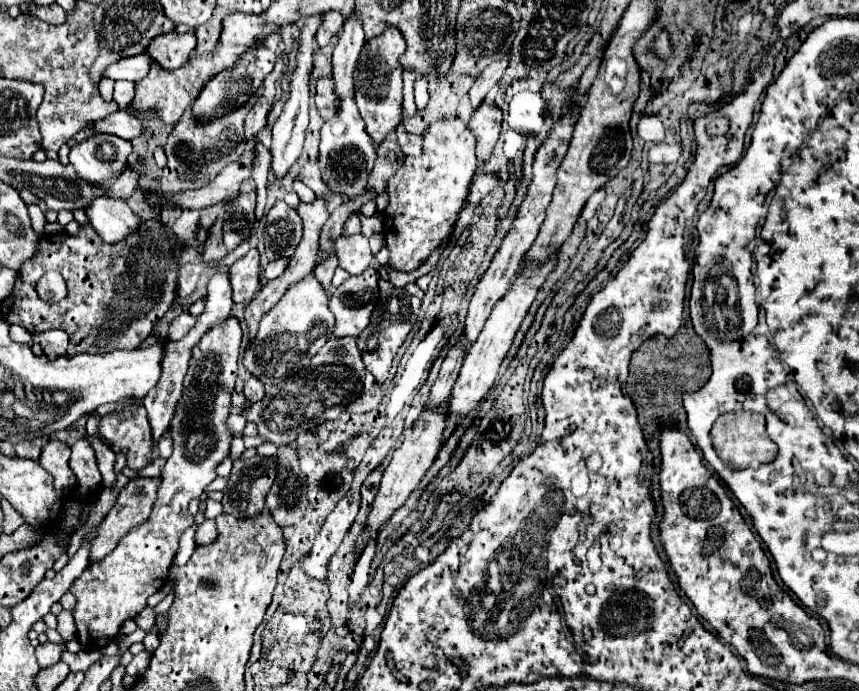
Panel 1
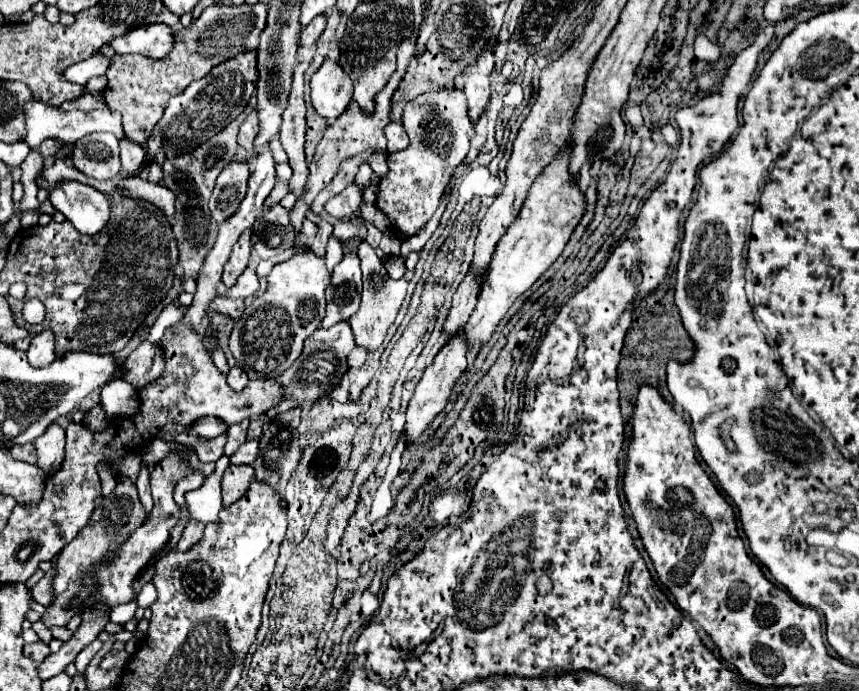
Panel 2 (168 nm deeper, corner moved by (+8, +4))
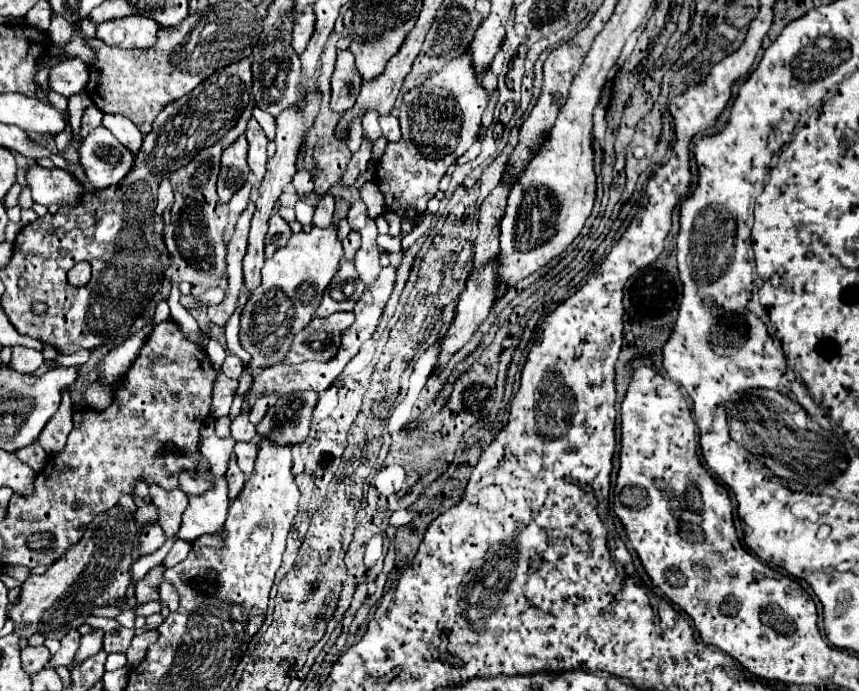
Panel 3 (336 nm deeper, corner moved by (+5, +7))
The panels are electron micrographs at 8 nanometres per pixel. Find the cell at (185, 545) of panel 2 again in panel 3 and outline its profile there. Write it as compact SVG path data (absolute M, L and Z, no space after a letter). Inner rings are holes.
M178 539L178 541L174 541L174 545L172 545L170 553L166 555L164 565L166 565L166 567L172 567L172 565L176 565L176 563L184 561L184 559L188 557L188 553L190 553L190 543L188 543L188 541L184 541L184 539Z

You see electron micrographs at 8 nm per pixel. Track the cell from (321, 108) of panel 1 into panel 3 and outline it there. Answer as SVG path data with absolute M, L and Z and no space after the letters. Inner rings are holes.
M348 49L338 51L336 69L332 75L330 109L336 113L344 113L344 111L352 109L352 105L356 103L356 97L360 93L360 87L362 87L362 81L360 81L360 75L356 73L352 53L348 53Z

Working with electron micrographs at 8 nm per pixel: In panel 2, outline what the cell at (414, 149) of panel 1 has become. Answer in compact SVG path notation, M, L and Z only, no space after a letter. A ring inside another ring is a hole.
M391 122L385 126L385 136L387 136L387 152L399 152L409 144L407 132L399 122Z

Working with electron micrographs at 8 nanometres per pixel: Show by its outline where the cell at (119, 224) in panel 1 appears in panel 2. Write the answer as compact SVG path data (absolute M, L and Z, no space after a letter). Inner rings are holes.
M77 180L57 182L49 192L49 202L81 234L95 236L109 222L109 198L87 184L77 184Z

